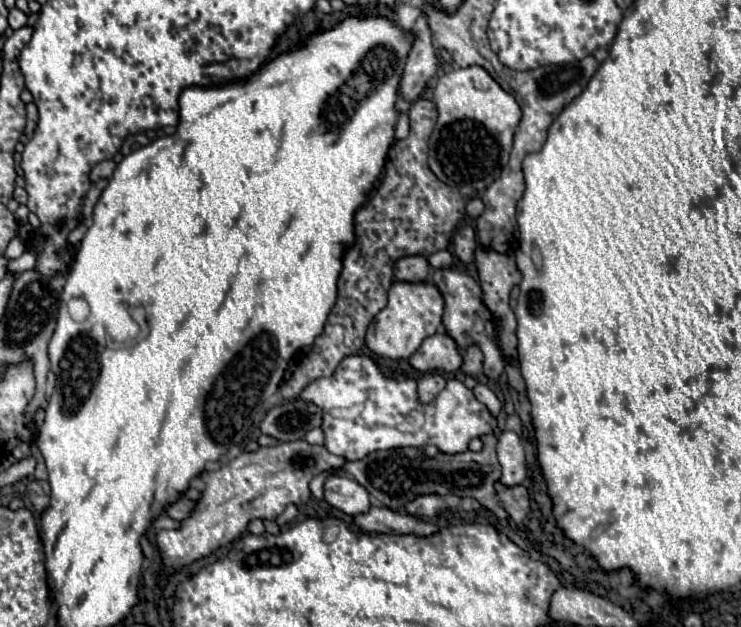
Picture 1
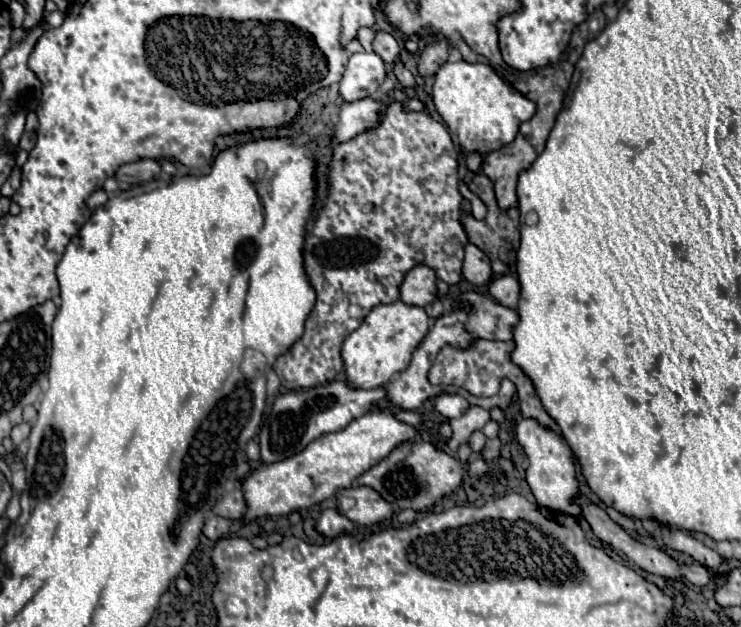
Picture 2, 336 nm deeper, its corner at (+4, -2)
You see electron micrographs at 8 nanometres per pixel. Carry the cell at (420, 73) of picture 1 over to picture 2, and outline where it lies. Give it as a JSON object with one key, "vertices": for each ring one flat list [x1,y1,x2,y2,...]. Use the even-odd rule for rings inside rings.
{"vertices":[[364,97,354,103,346,103,340,109,340,125,334,129,334,143,342,143,362,133,364,129,376,127,382,115,382,103,374,97]]}

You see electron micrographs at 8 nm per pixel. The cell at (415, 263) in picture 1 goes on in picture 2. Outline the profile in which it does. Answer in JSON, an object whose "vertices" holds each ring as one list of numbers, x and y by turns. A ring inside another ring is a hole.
{"vertices":[[416,265,400,285,400,299,408,305,428,305,436,299,436,273,426,265]]}

